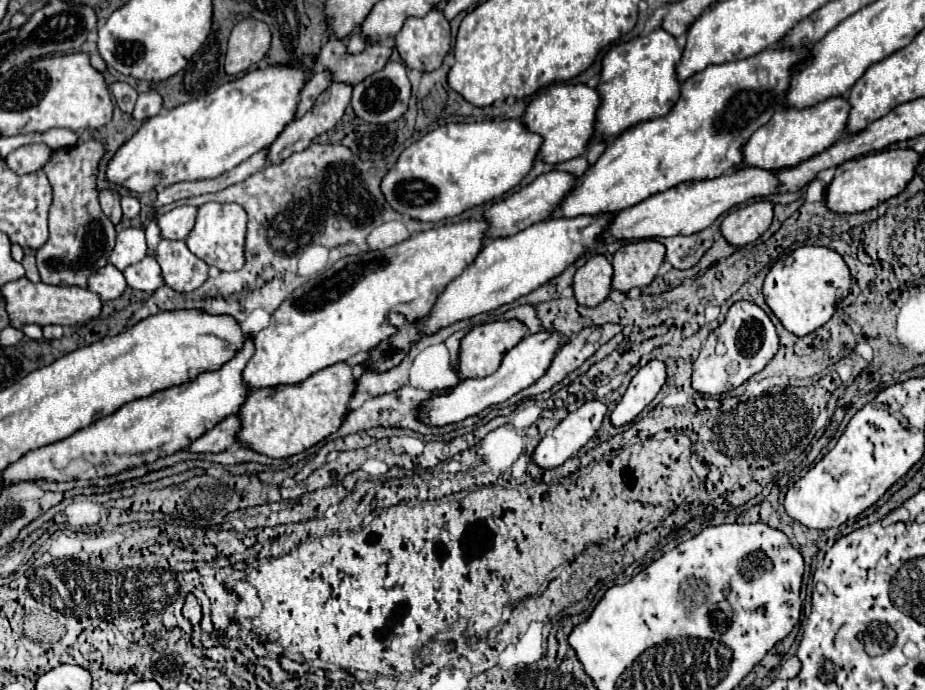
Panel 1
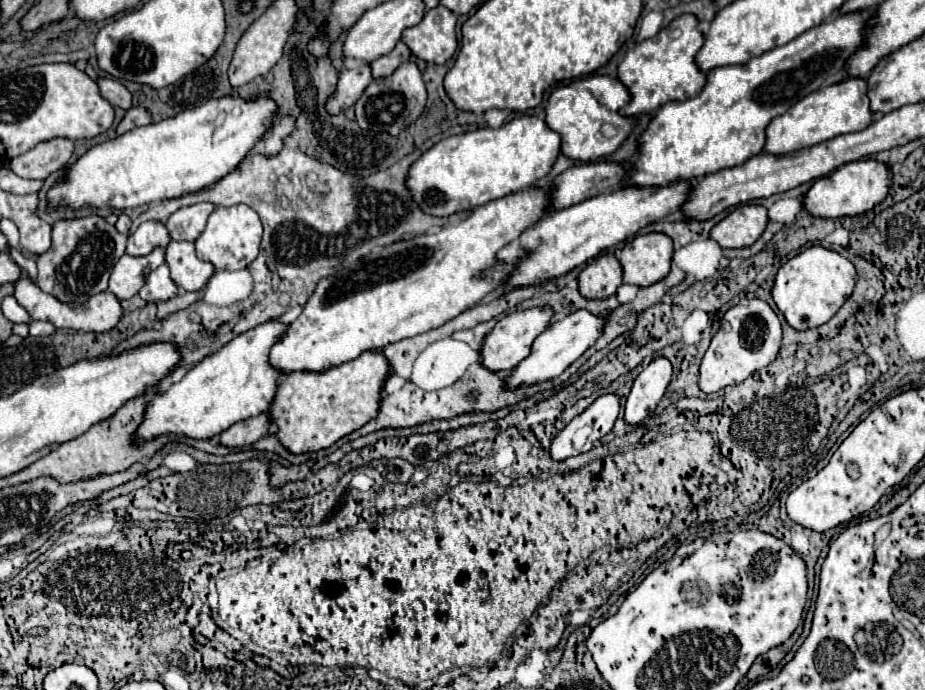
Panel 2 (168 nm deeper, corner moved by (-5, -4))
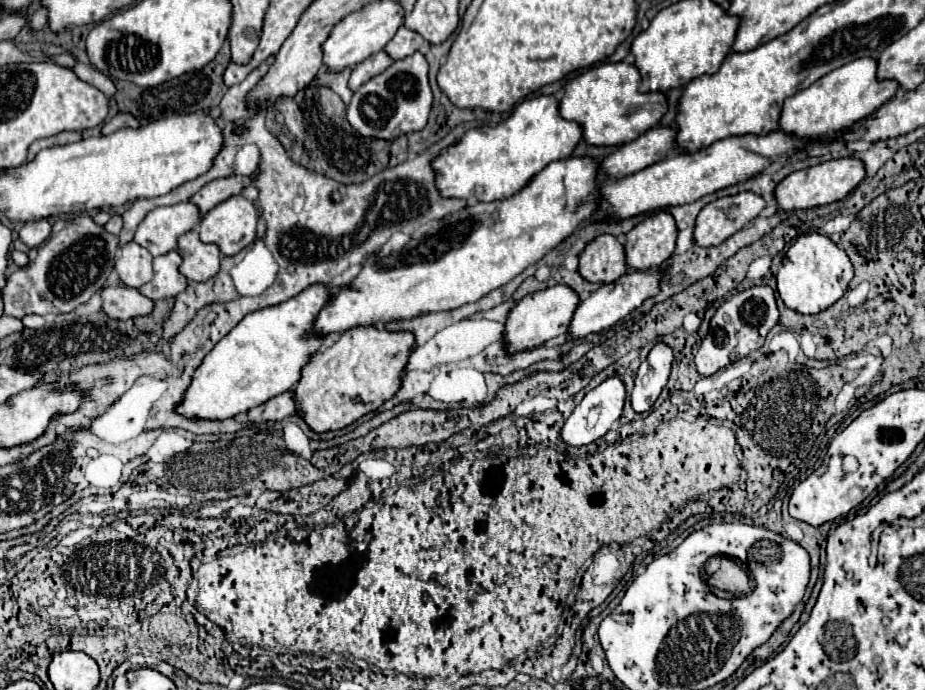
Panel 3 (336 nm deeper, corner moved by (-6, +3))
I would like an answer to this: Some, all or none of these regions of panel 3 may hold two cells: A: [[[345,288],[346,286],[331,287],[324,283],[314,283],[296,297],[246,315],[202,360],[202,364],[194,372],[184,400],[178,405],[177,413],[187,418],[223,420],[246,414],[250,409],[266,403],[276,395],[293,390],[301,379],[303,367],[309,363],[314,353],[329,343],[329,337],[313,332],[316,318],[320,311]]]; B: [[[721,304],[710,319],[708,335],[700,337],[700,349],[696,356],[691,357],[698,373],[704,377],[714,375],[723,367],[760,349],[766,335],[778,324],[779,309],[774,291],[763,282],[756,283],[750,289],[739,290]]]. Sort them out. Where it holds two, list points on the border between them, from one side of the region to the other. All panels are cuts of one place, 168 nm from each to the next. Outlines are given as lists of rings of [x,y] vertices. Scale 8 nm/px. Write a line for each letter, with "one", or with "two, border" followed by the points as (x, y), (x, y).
A: one
B: one

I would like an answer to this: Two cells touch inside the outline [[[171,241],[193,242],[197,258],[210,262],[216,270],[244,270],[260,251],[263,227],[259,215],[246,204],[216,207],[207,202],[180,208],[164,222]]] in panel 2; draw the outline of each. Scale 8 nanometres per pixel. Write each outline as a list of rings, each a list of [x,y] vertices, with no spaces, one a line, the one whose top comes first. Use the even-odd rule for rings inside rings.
[[[207,202],[180,208],[164,222],[171,241],[195,242],[205,229],[207,219],[216,206]]]
[[[246,204],[216,207],[207,219],[203,232],[195,240],[197,258],[210,262],[216,270],[244,270],[256,260],[260,251],[263,227],[259,215]]]

